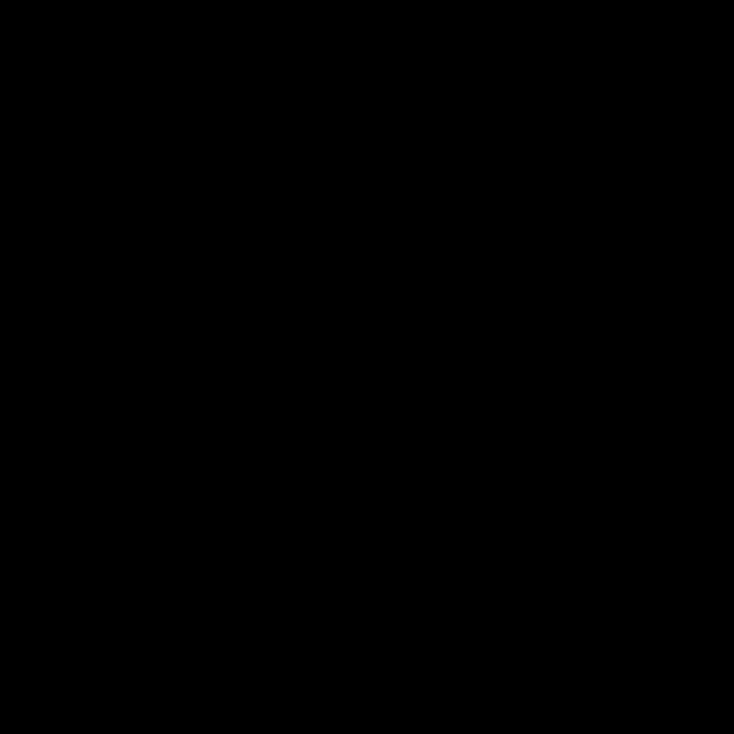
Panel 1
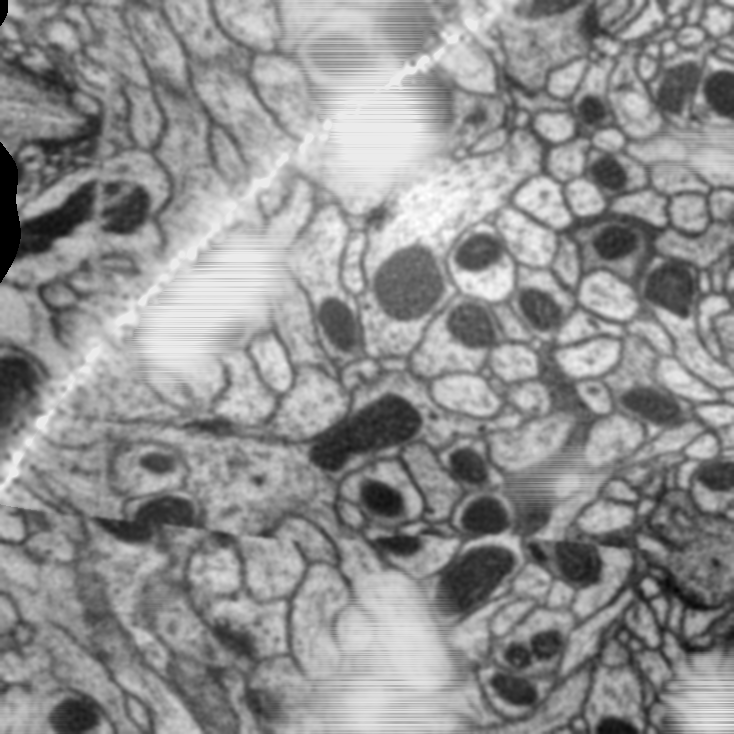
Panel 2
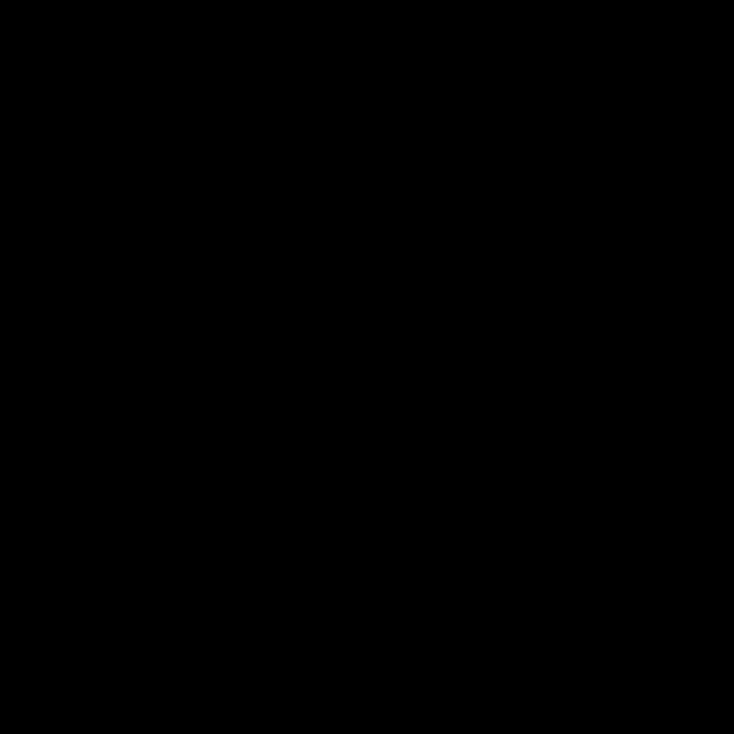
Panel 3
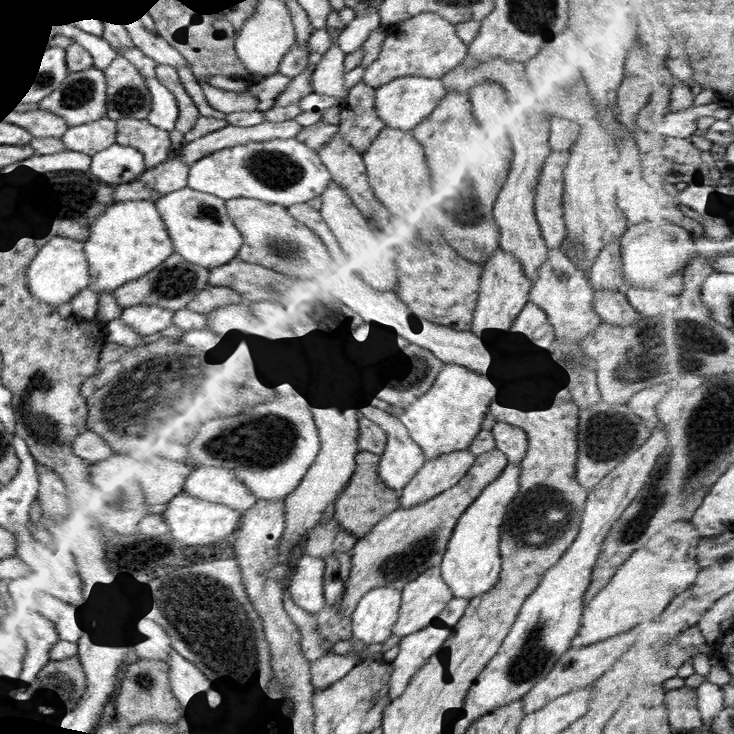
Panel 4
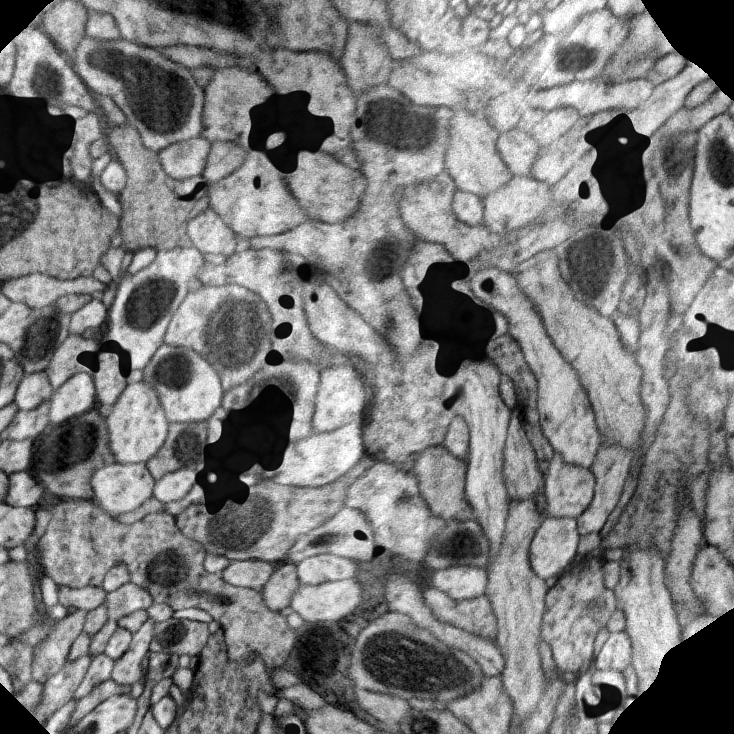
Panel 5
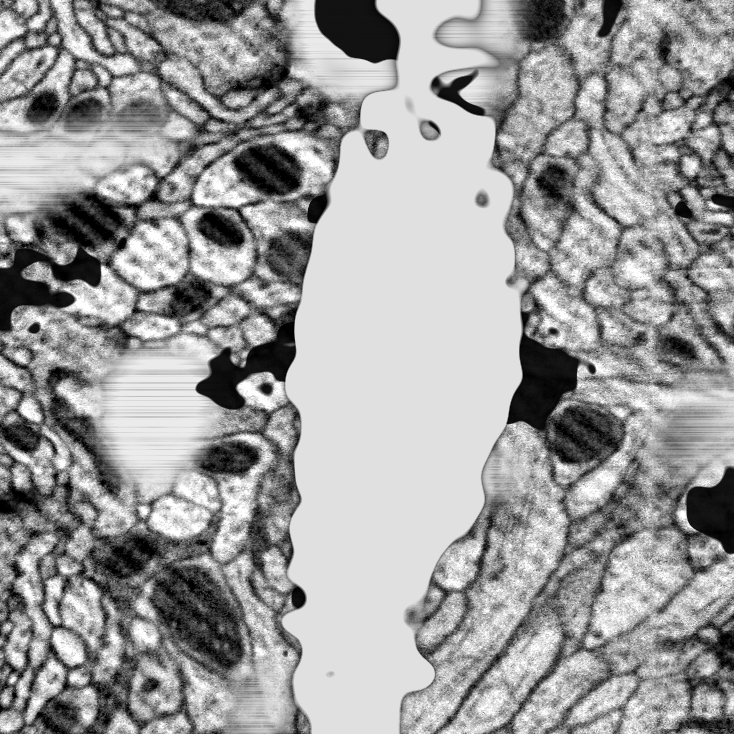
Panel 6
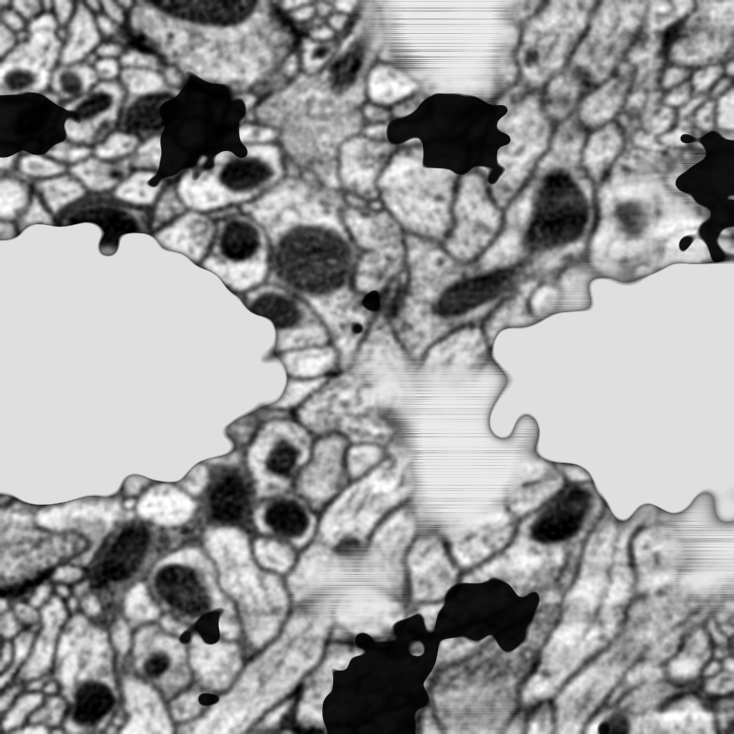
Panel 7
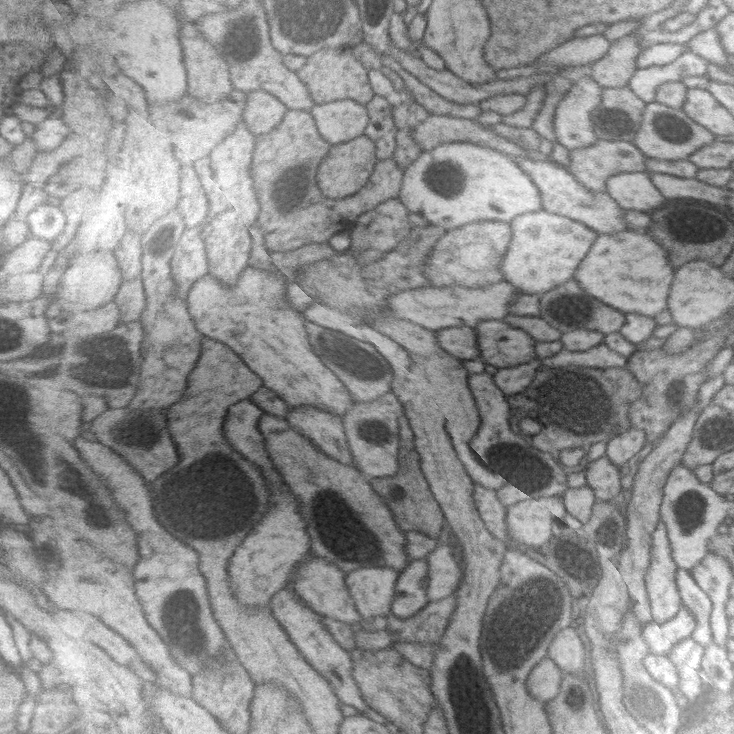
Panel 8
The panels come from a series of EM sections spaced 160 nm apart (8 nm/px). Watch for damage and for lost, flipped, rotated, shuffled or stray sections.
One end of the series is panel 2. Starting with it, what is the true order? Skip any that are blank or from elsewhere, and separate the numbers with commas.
2, 7, 5, 6, 4, 8

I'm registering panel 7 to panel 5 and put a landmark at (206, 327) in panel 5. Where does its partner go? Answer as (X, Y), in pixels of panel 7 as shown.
(286, 232)

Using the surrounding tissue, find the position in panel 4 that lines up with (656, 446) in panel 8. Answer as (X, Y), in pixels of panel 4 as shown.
(44, 451)

